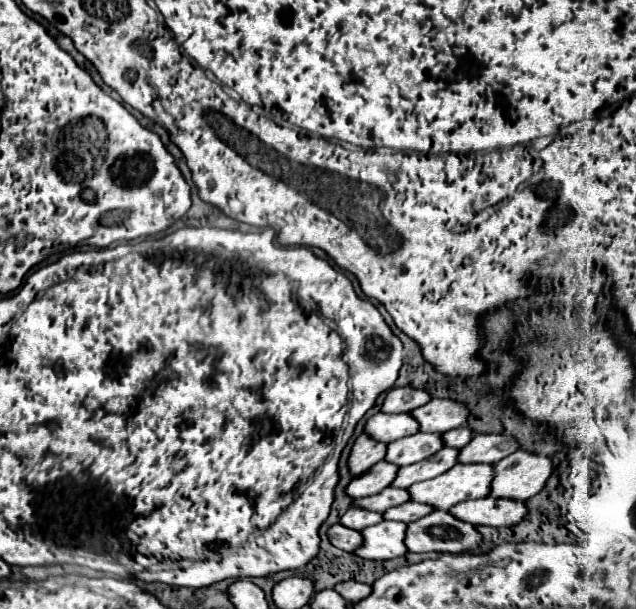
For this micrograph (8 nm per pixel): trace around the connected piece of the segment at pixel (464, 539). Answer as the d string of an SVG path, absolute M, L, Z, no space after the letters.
M436 510L408 524L404 542L410 552L460 554L478 548L482 534L472 524L454 518L448 510Z

